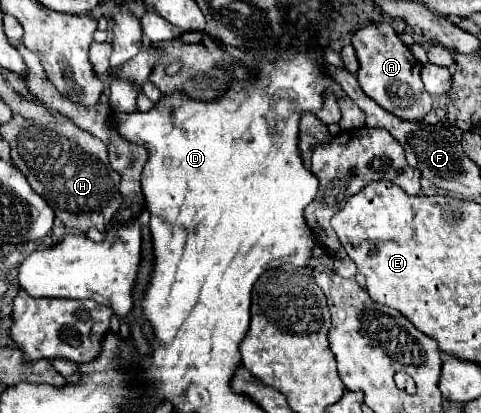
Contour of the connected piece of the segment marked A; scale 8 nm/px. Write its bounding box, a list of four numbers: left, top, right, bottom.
[353,23,433,121]

